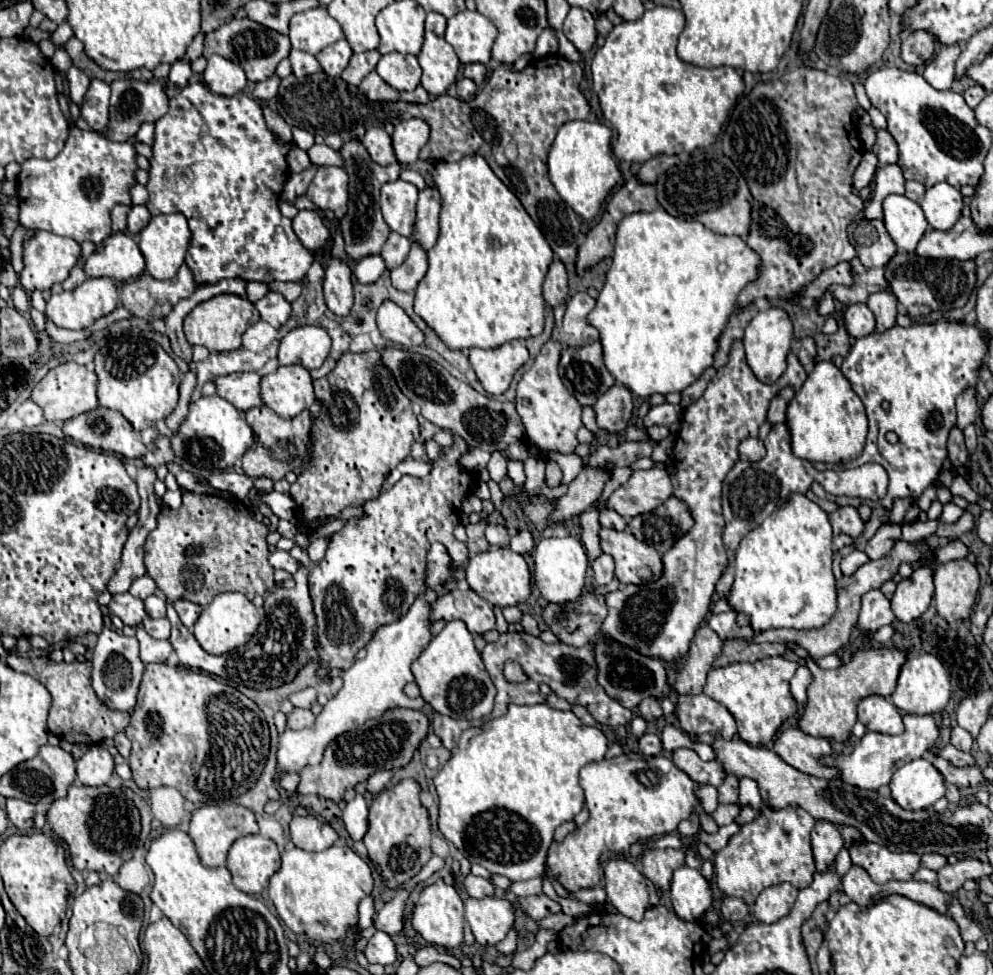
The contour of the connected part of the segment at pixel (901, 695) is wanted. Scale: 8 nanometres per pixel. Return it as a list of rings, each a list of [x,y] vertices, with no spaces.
[[[930,653],[910,655],[906,659],[906,663],[902,665],[902,671],[900,671],[900,677],[898,677],[898,687],[896,687],[896,691],[892,693],[890,699],[900,711],[906,711],[906,713],[912,713],[912,715],[936,715],[950,701],[948,673],[942,667],[942,663]]]

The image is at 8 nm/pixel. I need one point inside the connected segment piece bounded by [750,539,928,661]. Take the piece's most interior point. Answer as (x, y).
(834, 635)

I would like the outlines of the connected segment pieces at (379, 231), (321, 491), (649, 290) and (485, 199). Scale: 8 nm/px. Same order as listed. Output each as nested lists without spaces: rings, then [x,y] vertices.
[[[360,137],[344,141],[340,155],[344,159],[344,171],[350,177],[348,213],[340,219],[340,227],[346,243],[346,255],[352,261],[360,261],[366,255],[380,253],[382,245],[390,235],[390,227],[384,223],[384,217],[380,215],[380,187],[388,183],[388,173],[386,167],[380,167],[378,163],[372,163],[372,159],[368,159],[368,151],[364,151],[364,143]]]
[[[372,349],[364,353],[346,351],[336,367],[322,379],[314,381],[316,401],[320,403],[320,415],[314,419],[312,443],[310,443],[310,467],[304,469],[296,483],[290,487],[290,497],[294,499],[300,519],[330,517],[334,519],[342,509],[354,505],[360,507],[366,499],[376,499],[386,475],[408,457],[412,443],[420,437],[418,419],[414,415],[410,399],[400,391],[396,379],[382,363],[382,351]]]
[[[662,207],[650,213],[632,213],[626,215],[616,231],[616,247],[614,247],[614,261],[612,267],[606,273],[606,283],[604,289],[600,291],[598,299],[596,299],[596,307],[592,309],[592,313],[588,315],[590,325],[594,325],[600,331],[600,343],[604,347],[604,363],[608,367],[608,371],[616,377],[618,383],[626,385],[632,393],[636,393],[638,397],[650,397],[652,393],[670,393],[670,391],[682,391],[684,387],[688,387],[690,383],[694,383],[702,371],[706,367],[712,365],[712,355],[718,347],[718,337],[724,331],[728,317],[732,315],[732,311],[736,309],[736,297],[738,293],[752,281],[756,279],[756,275],[760,275],[760,257],[756,255],[756,251],[752,251],[740,237],[726,237],[726,235],[716,235],[712,231],[708,231],[702,223],[696,221],[684,221],[684,219],[676,219],[672,215],[668,215]]]
[[[470,155],[470,157],[464,157],[464,159],[456,161],[456,163],[436,163],[436,167],[434,167],[434,183],[436,183],[440,195],[442,195],[440,237],[438,237],[436,245],[432,249],[428,249],[428,263],[430,263],[430,267],[428,267],[426,277],[418,283],[414,311],[440,335],[440,339],[450,349],[470,349],[470,347],[492,349],[492,347],[500,347],[500,345],[504,345],[504,343],[508,343],[512,339],[526,339],[526,337],[540,335],[544,331],[544,315],[546,315],[544,295],[542,295],[542,283],[544,283],[548,265],[554,259],[552,249],[548,247],[548,241],[544,239],[542,231],[536,227],[536,223],[532,221],[532,217],[524,211],[524,207],[518,201],[518,197],[494,175],[494,171],[488,167],[488,163],[484,161],[484,157],[480,157],[480,155]]]

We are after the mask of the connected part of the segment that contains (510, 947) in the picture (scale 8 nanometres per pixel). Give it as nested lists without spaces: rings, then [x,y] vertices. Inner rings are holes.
[[[511,929],[504,940],[496,945],[496,949],[502,954],[510,954],[515,951],[519,933]]]

